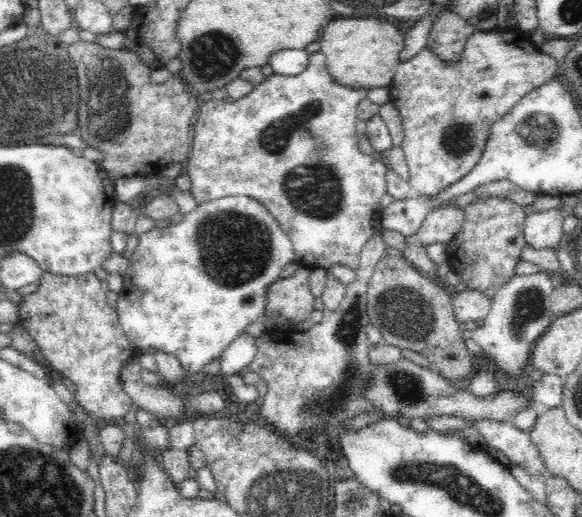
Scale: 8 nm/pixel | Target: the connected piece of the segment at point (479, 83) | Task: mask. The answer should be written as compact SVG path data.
M516 27L508 30L474 30L474 33L471 33L466 38L463 52L461 53L461 62L458 62L457 64L448 64L448 62L444 62L440 56L436 56L430 48L424 48L410 59L403 62L399 61L395 65L395 72L391 84L388 87L389 97L390 103L396 106L396 109L400 114L402 133L404 134L401 148L403 149L403 154L405 155L410 171L408 181L412 196L434 197L434 195L442 193L444 189L451 187L452 183L456 183L456 181L459 181L462 177L468 175L481 159L484 145L486 145L488 135L490 135L492 123L496 123L498 119L502 119L502 117L504 117L504 115L506 115L528 92L541 86L544 82L551 80L553 77L556 77L557 72L560 72L561 63L557 62L556 58L553 58L549 54L542 52L541 49L536 48L530 39L531 35L526 35L523 30L516 30Z

